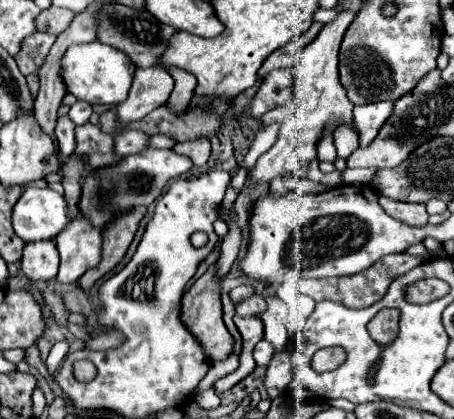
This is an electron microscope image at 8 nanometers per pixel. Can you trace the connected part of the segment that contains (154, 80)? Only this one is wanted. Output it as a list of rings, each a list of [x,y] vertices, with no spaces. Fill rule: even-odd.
[[[160,67],[136,69],[134,83],[126,101],[116,105],[116,129],[122,131],[134,121],[142,121],[150,111],[164,105],[172,93],[174,79],[170,73]]]

